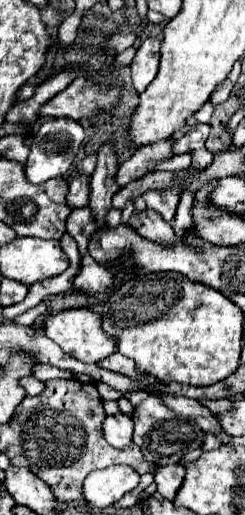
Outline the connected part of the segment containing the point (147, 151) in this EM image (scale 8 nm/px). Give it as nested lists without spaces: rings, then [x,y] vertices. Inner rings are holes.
[[[168,139],[168,141],[158,141],[154,145],[146,145],[142,149],[136,149],[134,155],[128,161],[124,161],[114,175],[114,181],[118,183],[118,187],[124,187],[130,181],[144,177],[154,165],[164,163],[166,159],[172,159],[176,155],[172,151],[174,143],[176,143],[174,139]]]

